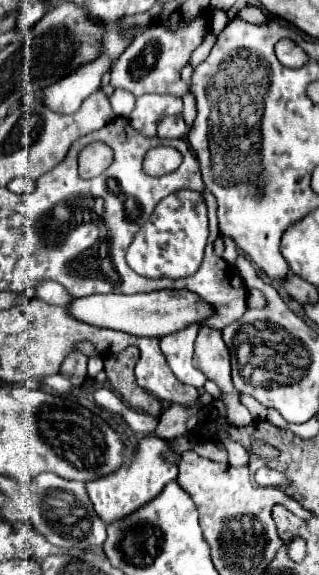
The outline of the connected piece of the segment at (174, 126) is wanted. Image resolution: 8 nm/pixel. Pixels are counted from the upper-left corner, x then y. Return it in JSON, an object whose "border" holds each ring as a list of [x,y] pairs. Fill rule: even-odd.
{"border":[[[178,115],[178,117],[164,117],[160,123],[158,123],[158,137],[184,137],[186,135],[186,123],[184,119]]]}

